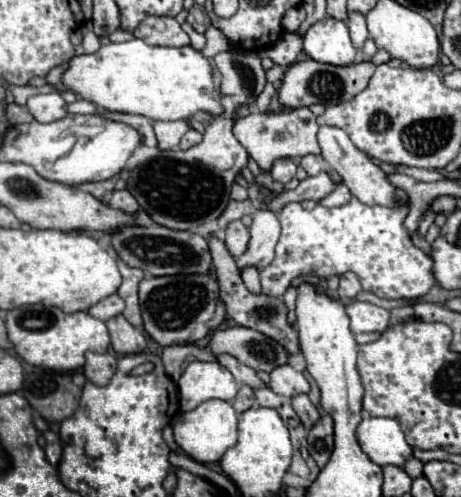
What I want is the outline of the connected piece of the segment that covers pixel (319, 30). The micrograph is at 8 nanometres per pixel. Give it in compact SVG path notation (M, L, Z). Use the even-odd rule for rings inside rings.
M331 16L315 22L303 40L303 50L309 58L323 64L347 66L355 60L355 46L351 44L347 24Z

